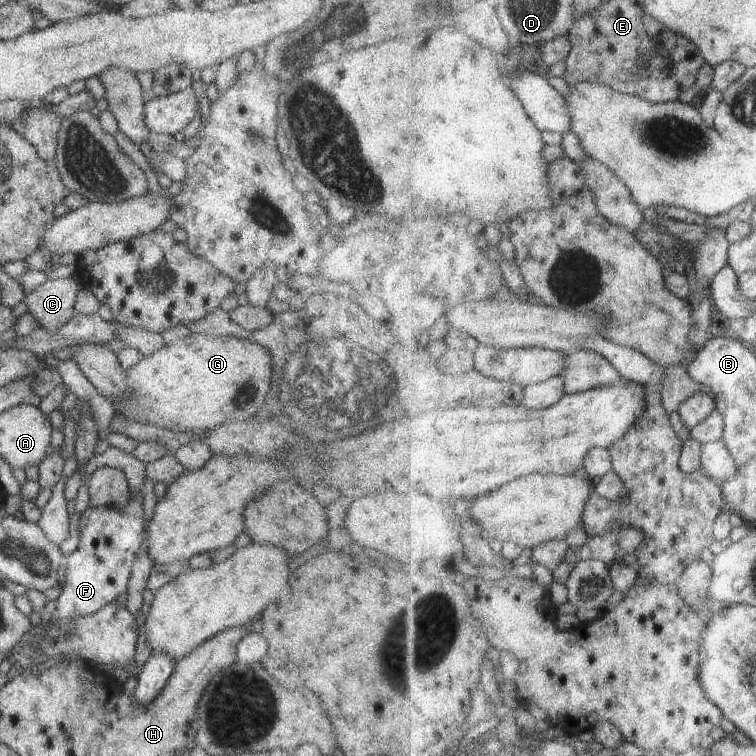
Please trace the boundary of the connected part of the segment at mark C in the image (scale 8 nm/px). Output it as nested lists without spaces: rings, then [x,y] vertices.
[[[72,276],[59,280],[47,280],[35,290],[24,293],[24,304],[45,330],[53,331],[67,324],[73,313],[78,294],[83,290]]]

